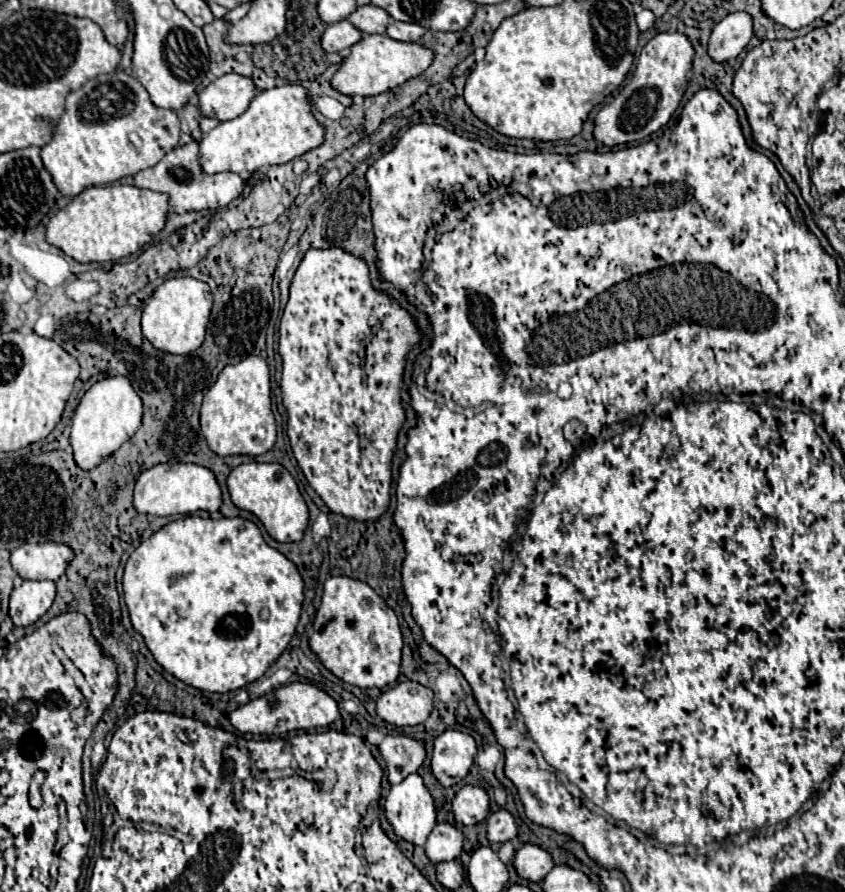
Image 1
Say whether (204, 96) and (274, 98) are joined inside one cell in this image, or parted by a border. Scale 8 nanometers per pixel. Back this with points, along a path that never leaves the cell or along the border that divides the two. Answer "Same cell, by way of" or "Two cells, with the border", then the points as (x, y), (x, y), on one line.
Two cells, with the border (221, 122), (229, 121), (238, 117), (238, 115), (242, 115), (256, 96), (257, 90)

